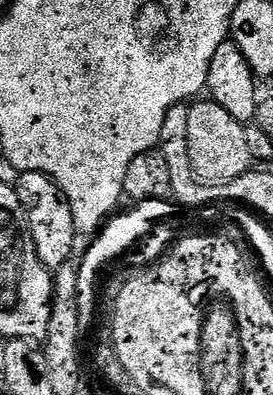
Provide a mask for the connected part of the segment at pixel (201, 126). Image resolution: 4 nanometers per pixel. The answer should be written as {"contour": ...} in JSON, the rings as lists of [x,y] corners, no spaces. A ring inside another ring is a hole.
{"contour":[[[197,101],[189,108],[189,116],[187,117],[187,133],[186,133],[186,151],[189,154],[190,167],[193,170],[196,180],[200,180],[204,184],[211,187],[221,186],[224,183],[231,182],[241,174],[250,170],[249,163],[249,143],[245,140],[246,128],[231,117],[225,109],[221,108],[215,102]]]}

